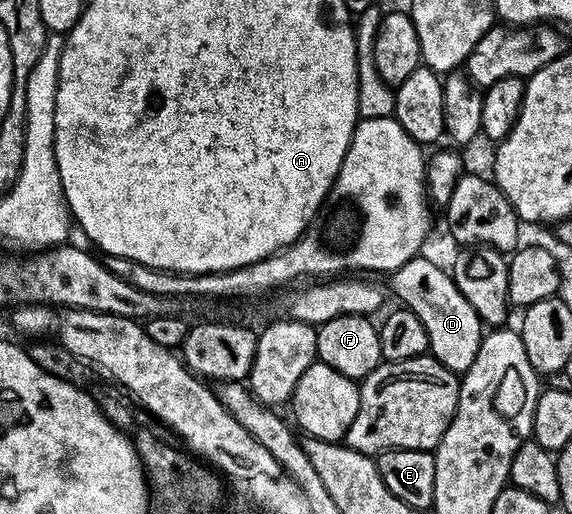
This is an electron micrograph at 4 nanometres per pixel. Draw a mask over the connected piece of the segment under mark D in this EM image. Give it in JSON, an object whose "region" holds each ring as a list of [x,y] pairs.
{"region":[[[417,254],[391,273],[392,290],[403,307],[411,310],[426,328],[429,353],[447,369],[463,374],[473,364],[484,337],[484,324],[452,280],[451,273]]]}

